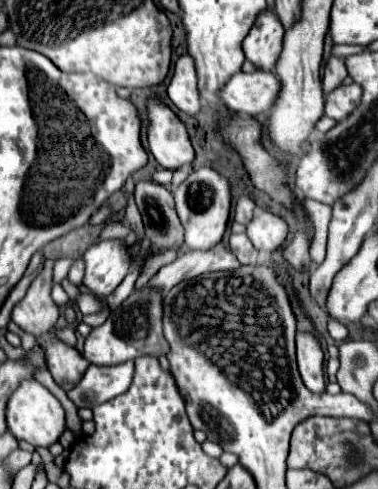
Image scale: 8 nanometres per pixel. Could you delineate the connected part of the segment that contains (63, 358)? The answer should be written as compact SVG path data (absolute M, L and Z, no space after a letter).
M44 334L38 342L42 342L42 346L46 348L46 364L54 382L66 392L72 390L84 376L90 362L82 358L76 348L54 338L54 334Z

